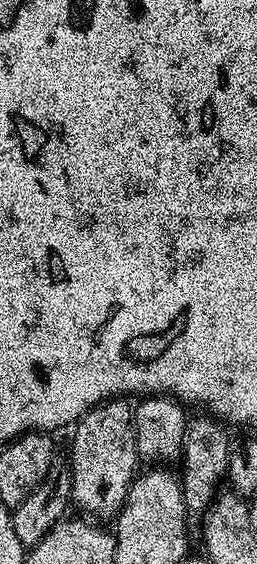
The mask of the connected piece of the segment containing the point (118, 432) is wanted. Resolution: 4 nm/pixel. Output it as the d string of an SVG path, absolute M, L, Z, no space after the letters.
M123 398L104 400L102 404L90 408L74 425L73 431L75 431L75 437L71 440L71 460L69 459L71 499L88 512L84 512L88 517L99 522L107 522L103 521L107 519L110 521L123 511L123 503L129 494L129 486L135 479L137 469L141 464L139 452L135 449L135 417L132 405Z

